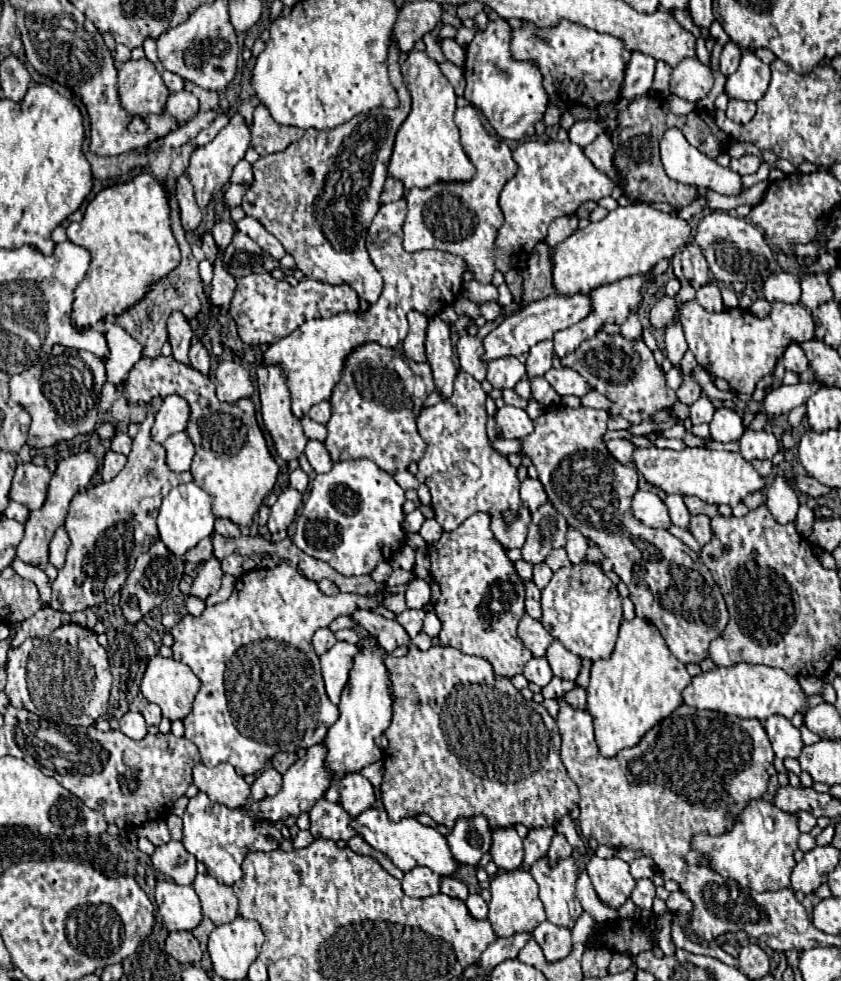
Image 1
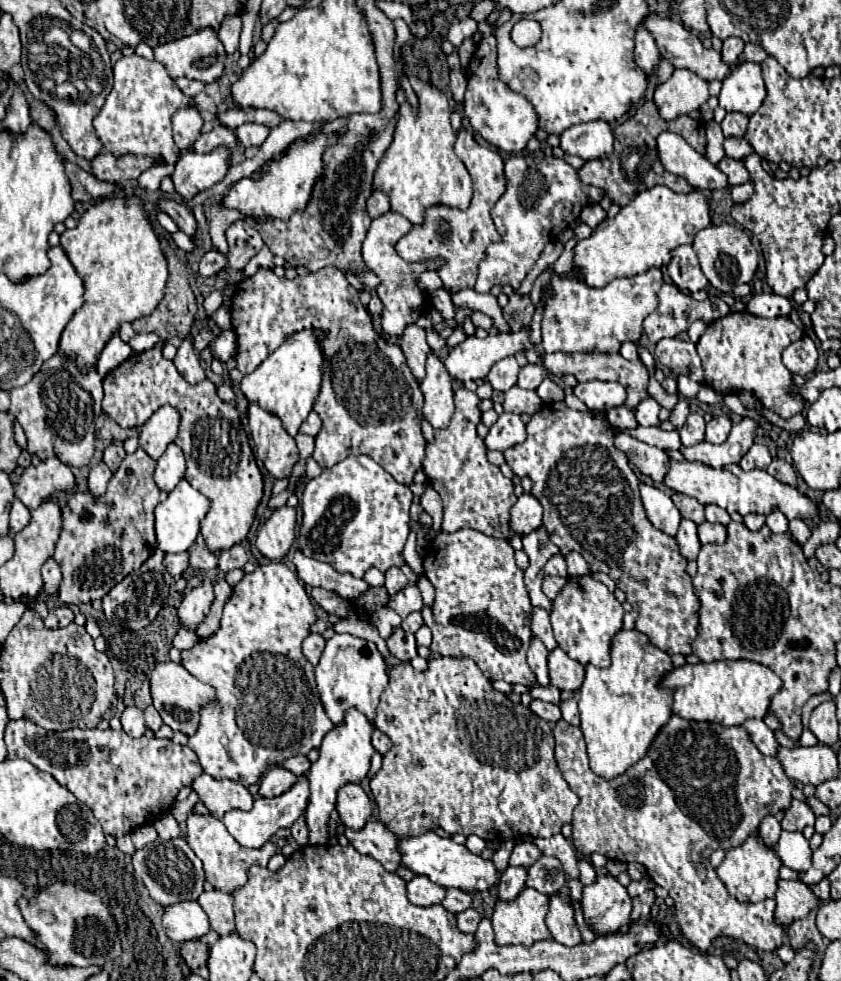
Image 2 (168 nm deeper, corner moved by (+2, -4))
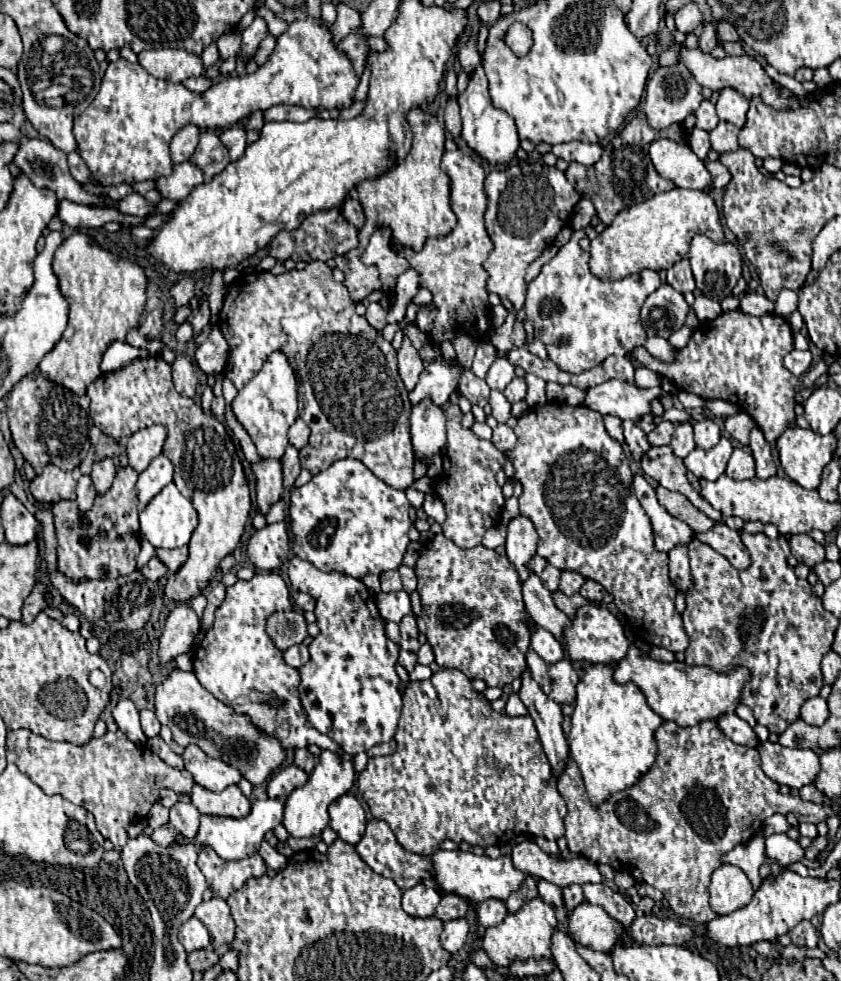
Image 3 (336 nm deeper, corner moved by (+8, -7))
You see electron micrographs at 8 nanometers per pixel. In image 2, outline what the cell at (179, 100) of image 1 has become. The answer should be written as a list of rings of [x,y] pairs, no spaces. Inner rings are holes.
[[[185,106],[173,114],[173,140],[179,150],[191,148],[203,128],[203,118],[197,108]]]

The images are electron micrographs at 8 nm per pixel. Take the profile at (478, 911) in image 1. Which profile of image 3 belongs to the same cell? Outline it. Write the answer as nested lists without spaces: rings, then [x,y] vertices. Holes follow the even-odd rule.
[[[455,919],[455,921],[447,921],[443,923],[443,933],[441,933],[441,947],[445,951],[449,951],[451,955],[455,955],[467,939],[469,933],[469,925],[465,919]]]

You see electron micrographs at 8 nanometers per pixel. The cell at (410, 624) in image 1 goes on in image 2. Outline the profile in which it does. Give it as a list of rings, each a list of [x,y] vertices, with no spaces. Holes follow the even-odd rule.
[[[411,612],[407,618],[403,618],[403,624],[401,624],[401,628],[403,628],[405,632],[411,632],[411,634],[415,634],[421,626],[423,626],[421,612]]]

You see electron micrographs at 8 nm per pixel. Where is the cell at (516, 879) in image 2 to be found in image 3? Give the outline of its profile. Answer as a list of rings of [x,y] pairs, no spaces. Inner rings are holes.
[[[489,899],[489,901],[483,901],[479,905],[479,911],[477,911],[477,917],[479,917],[479,923],[487,929],[487,927],[493,927],[493,925],[499,925],[503,919],[505,919],[507,911],[505,911],[505,903],[503,901],[497,901],[497,899]]]

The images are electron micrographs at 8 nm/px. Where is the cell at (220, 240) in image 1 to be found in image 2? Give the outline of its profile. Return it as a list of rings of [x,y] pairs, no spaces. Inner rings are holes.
[[[209,250],[205,252],[205,256],[199,262],[199,274],[201,276],[215,276],[221,268],[227,266],[227,256],[219,250]]]

